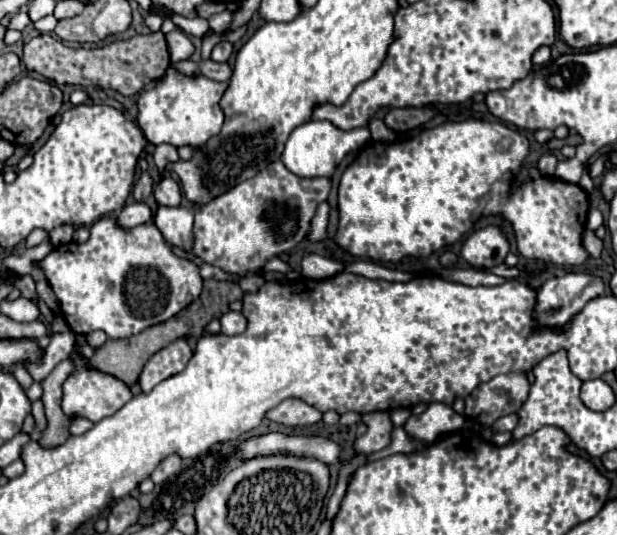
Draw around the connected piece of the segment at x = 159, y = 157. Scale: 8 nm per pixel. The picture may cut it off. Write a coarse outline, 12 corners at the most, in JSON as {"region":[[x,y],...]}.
{"region":[[170,144],[155,146],[153,160],[160,176],[165,166],[179,159],[177,148]]}

